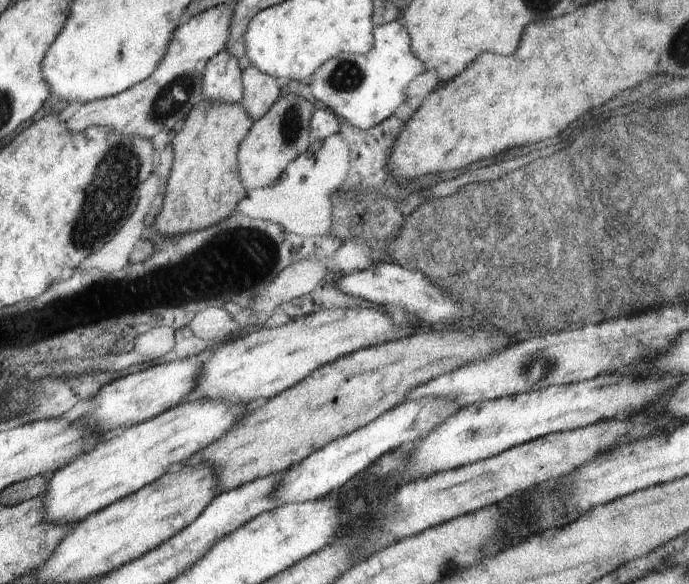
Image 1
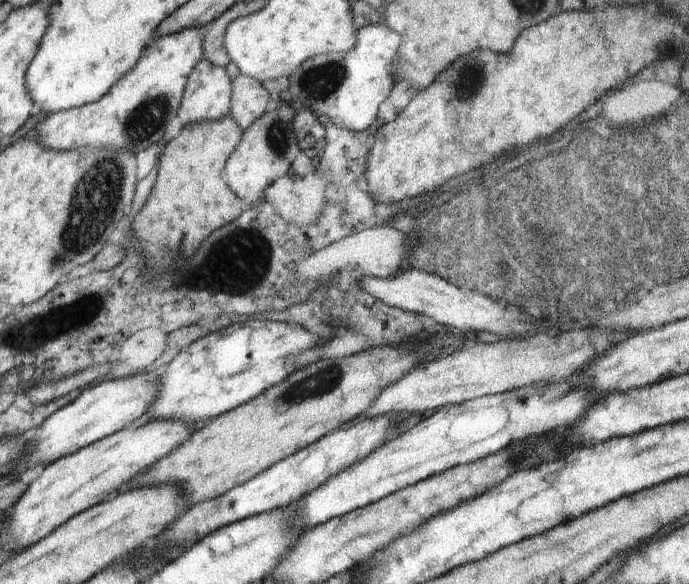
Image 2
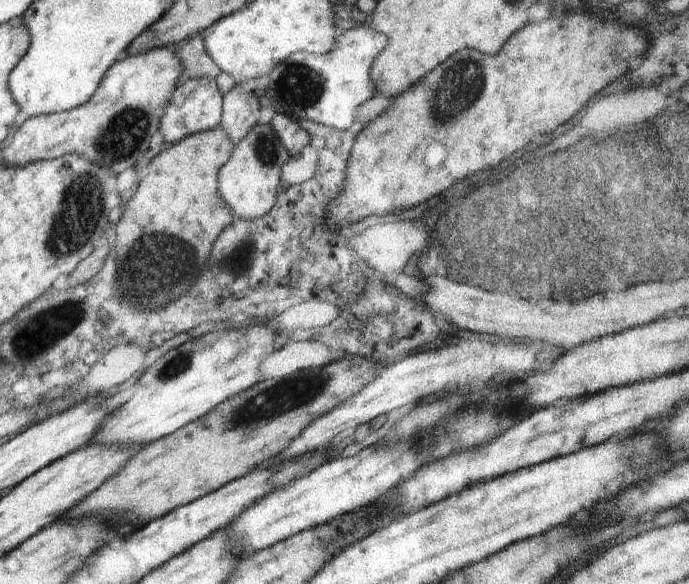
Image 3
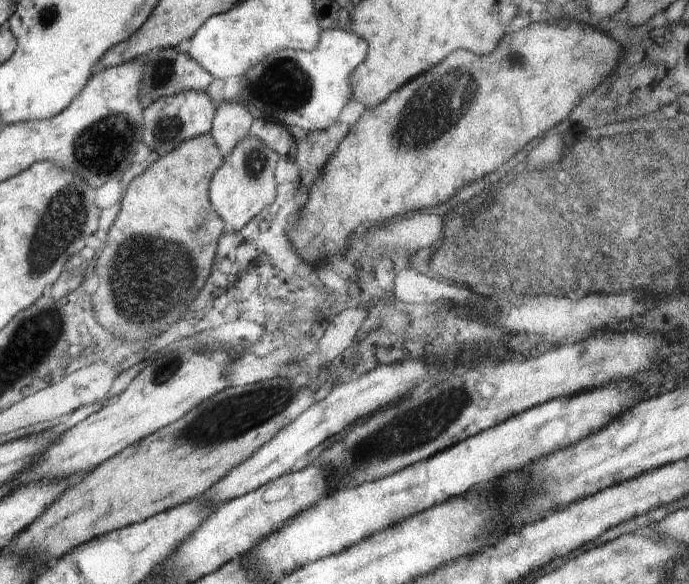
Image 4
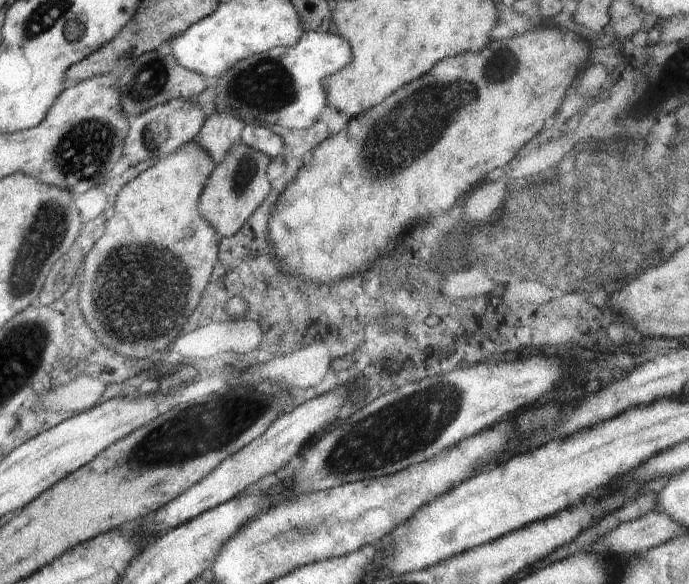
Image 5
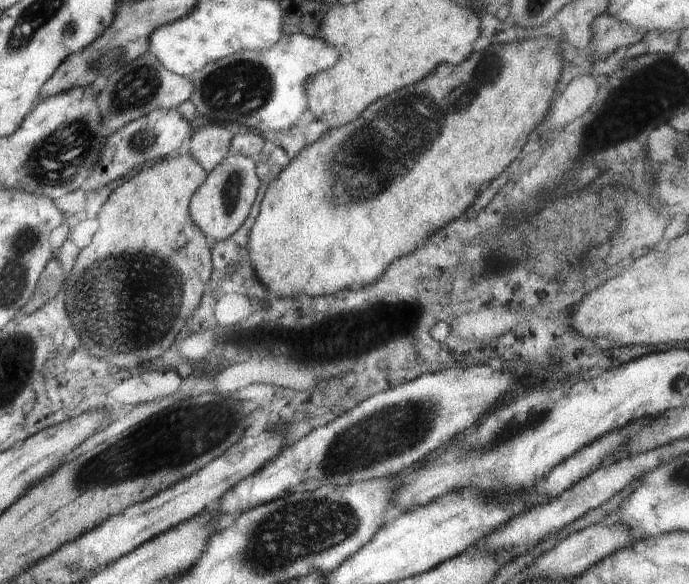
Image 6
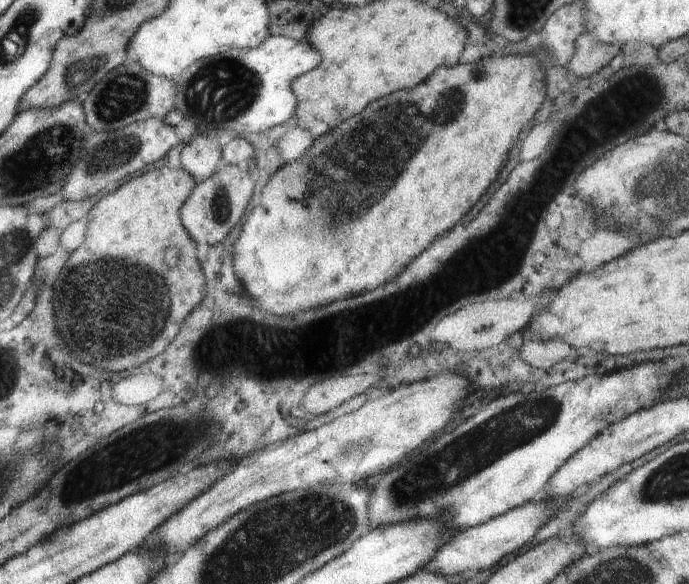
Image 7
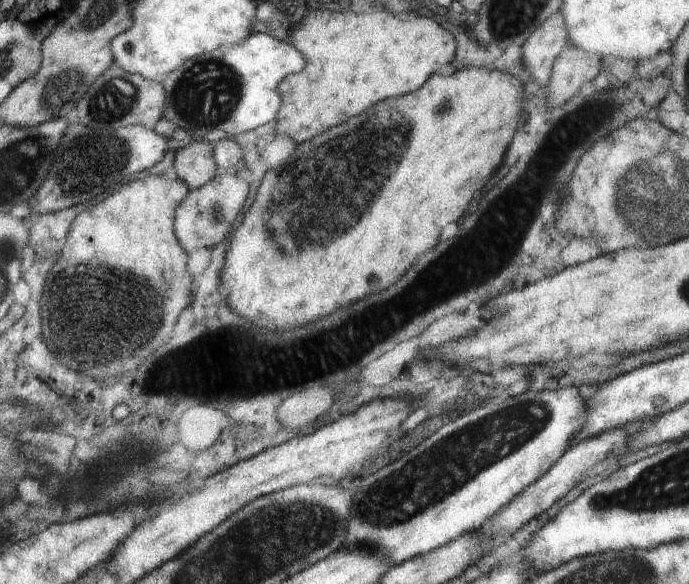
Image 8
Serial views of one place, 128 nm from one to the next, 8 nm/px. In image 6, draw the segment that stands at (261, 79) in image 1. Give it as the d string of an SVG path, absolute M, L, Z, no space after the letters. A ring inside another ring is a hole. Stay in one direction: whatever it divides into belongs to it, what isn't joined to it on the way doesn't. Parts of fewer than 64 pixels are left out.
M212 122L196 129L191 136L189 153L205 168L212 172L230 152L231 140L235 131L230 126Z

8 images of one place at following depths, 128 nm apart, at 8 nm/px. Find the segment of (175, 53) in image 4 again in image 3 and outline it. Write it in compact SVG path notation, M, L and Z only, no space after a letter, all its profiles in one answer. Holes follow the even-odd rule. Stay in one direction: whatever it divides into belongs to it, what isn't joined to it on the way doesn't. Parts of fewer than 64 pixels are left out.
M213 25L202 32L193 34L192 37L180 41L176 45L177 55L183 62L181 82L194 77L209 76L216 78L221 73L221 68L214 62L205 47L205 34L212 32Z

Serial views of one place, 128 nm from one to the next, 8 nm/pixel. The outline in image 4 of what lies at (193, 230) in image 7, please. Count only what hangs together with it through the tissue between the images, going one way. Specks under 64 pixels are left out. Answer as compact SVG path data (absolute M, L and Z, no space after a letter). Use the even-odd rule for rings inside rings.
M248 135L232 149L222 166L211 176L209 199L224 221L224 233L242 230L264 207L274 202L278 185L275 168L279 158L279 154L263 140Z

